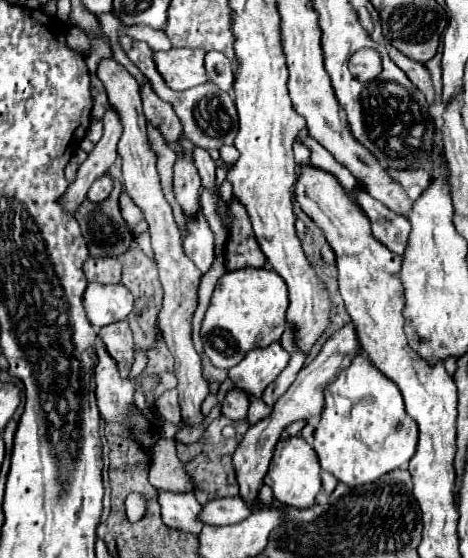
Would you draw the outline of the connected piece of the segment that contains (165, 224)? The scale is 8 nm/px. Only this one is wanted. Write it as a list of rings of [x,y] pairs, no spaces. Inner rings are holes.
[[[102,59],[98,63],[96,75],[104,83],[110,105],[120,113],[120,119],[124,125],[124,133],[118,143],[118,153],[120,153],[122,171],[124,171],[124,191],[142,209],[144,219],[150,225],[152,251],[154,251],[154,259],[156,259],[156,265],[160,271],[160,283],[164,287],[164,307],[158,317],[158,327],[162,331],[162,337],[164,337],[170,353],[176,359],[176,379],[178,379],[176,389],[180,393],[182,417],[192,425],[200,425],[204,421],[204,417],[200,413],[200,403],[208,395],[208,381],[202,377],[200,357],[192,345],[192,315],[198,307],[198,285],[200,285],[202,273],[198,273],[198,269],[194,269],[194,263],[184,253],[180,229],[174,221],[172,209],[170,209],[170,205],[164,197],[162,185],[160,185],[160,177],[156,171],[156,153],[150,149],[150,141],[146,135],[146,117],[142,113],[140,85],[114,59]]]

